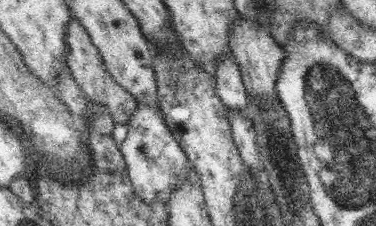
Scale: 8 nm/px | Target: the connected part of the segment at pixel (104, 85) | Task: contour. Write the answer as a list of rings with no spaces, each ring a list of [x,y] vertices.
[[[69,16],[67,22],[63,23],[65,23],[65,26],[63,26],[64,58],[71,67],[71,73],[73,73],[77,85],[85,91],[88,99],[102,100],[109,107],[115,124],[127,124],[131,114],[135,111],[135,104],[137,104],[135,95],[121,86],[120,83],[117,83],[113,79],[111,72],[107,71],[107,66],[103,61],[103,57],[101,57],[99,49],[97,49],[90,34],[80,21]]]

